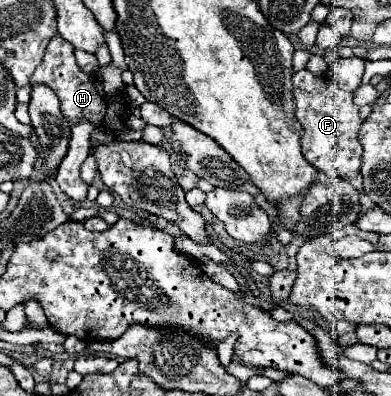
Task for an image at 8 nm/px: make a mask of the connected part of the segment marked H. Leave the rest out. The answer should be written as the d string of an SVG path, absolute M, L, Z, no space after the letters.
M55 35L49 41L47 51L43 55L43 61L39 63L39 67L31 75L31 85L47 85L47 87L51 87L59 97L61 115L69 123L77 123L79 119L87 119L97 127L105 125L105 127L109 127L113 131L127 131L127 125L125 125L123 117L125 117L129 105L123 93L106 93L103 91L103 86L99 79L96 79L93 75L83 73L79 69L77 61L75 61L73 45L69 41L65 41L61 35Z

